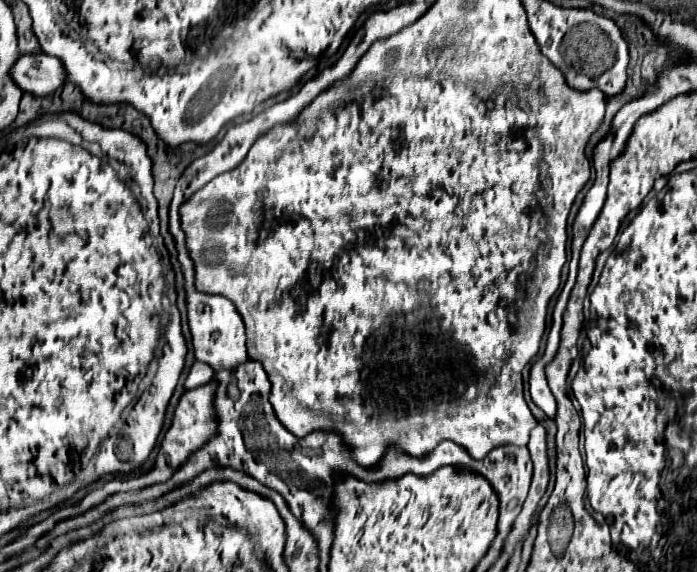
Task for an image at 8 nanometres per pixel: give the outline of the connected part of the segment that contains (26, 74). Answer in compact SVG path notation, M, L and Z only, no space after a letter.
M22 54L12 70L14 82L36 96L56 92L66 82L64 66L50 54Z

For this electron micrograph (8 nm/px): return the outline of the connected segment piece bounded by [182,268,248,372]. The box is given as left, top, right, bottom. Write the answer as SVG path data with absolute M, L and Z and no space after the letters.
M182 268L182 272L186 278L186 290L188 290L188 322L190 322L192 346L194 346L196 360L210 364L214 372L234 370L234 366L240 366L242 362L248 360L246 328L244 328L242 316L238 314L236 306L228 298L198 292L194 288L194 276L188 276L186 268Z

